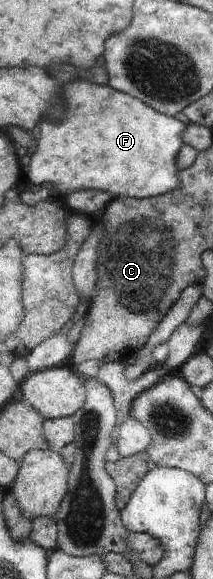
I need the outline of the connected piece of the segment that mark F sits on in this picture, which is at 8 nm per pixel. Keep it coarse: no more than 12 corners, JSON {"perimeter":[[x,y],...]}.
{"perimeter":[[64,85],[27,177],[61,195],[181,187],[186,125],[107,85]]}

